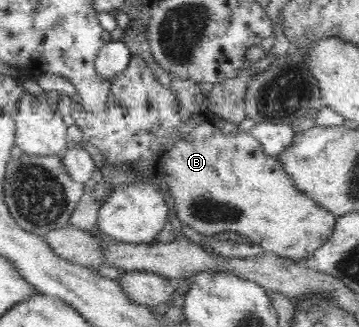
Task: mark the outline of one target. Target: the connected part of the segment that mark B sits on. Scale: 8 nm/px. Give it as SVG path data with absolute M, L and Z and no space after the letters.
M133 54L131 56L131 61L129 61L129 67L127 67L123 73L115 75L110 83L111 97L109 97L109 105L107 105L107 109L105 109L103 113L87 113L81 105L81 100L78 94L75 93L71 96L71 115L75 120L75 124L83 129L84 140L97 147L103 155L103 158L105 158L105 161L109 164L113 166L115 166L115 164L128 165L130 168L133 168L135 172L139 172L139 176L143 176L146 181L153 182L159 190L161 190L161 183L165 181L167 189L175 200L174 214L175 222L178 226L187 225L187 227L191 227L199 234L205 236L212 236L228 231L240 233L241 235L245 235L245 237L249 237L251 242L261 245L261 247L267 252L272 252L282 258L301 261L304 261L305 258L307 258L307 255L313 254L314 251L317 251L319 247L323 247L323 245L331 239L331 235L333 235L333 231L335 231L335 225L337 225L337 220L340 219L340 216L334 215L334 213L328 211L325 207L322 207L322 205L316 203L306 191L297 187L294 177L284 169L284 166L280 161L265 154L259 142L257 142L249 132L241 131L238 124L225 121L218 115L209 111L189 112L182 109L181 106L179 106L177 97L175 97L173 91L171 91L171 88L167 85L161 84L159 80L155 78L155 75L141 56L135 56Z

